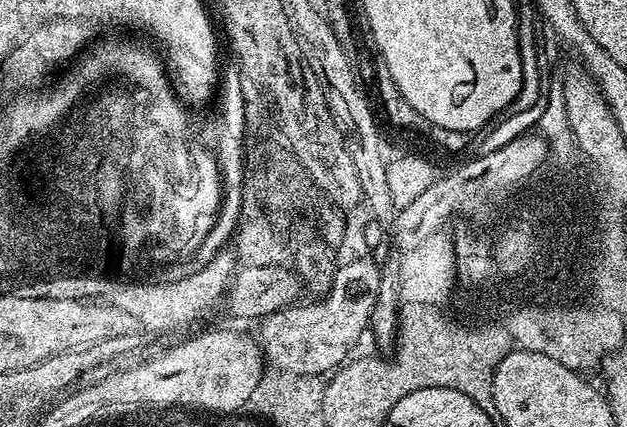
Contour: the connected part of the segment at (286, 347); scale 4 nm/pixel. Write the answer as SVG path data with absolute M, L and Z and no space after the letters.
M371 259L351 260L344 262L347 272L334 274L333 286L322 299L313 299L310 305L291 305L260 322L259 340L264 356L272 364L274 361L278 370L312 377L332 374L350 356L361 332L370 328L372 294L382 281L380 267Z

